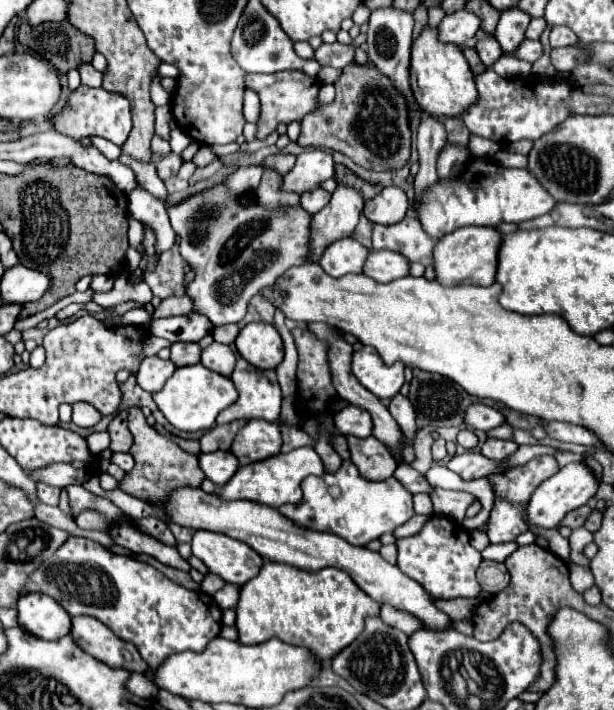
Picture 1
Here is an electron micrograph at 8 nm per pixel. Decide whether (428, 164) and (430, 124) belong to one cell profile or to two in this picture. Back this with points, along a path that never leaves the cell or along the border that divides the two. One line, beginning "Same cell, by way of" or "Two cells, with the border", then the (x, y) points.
Same cell, by way of (424, 144)

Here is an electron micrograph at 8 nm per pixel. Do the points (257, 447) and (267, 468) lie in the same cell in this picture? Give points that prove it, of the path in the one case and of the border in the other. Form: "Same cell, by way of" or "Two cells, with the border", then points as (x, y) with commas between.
Two cells, with the border (241, 466), (249, 465), (250, 463), (255, 463), (256, 461), (267, 459), (268, 457), (273, 457), (274, 455), (280, 454), (281, 452)

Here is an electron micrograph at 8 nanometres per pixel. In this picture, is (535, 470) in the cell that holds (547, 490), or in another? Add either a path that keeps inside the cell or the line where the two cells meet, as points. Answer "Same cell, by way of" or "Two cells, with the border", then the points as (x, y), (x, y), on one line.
Two cells, with the border (530, 529), (526, 522), (526, 517), (524, 517), (524, 512), (532, 493), (534, 493), (536, 487), (542, 481), (549, 479), (561, 469)

